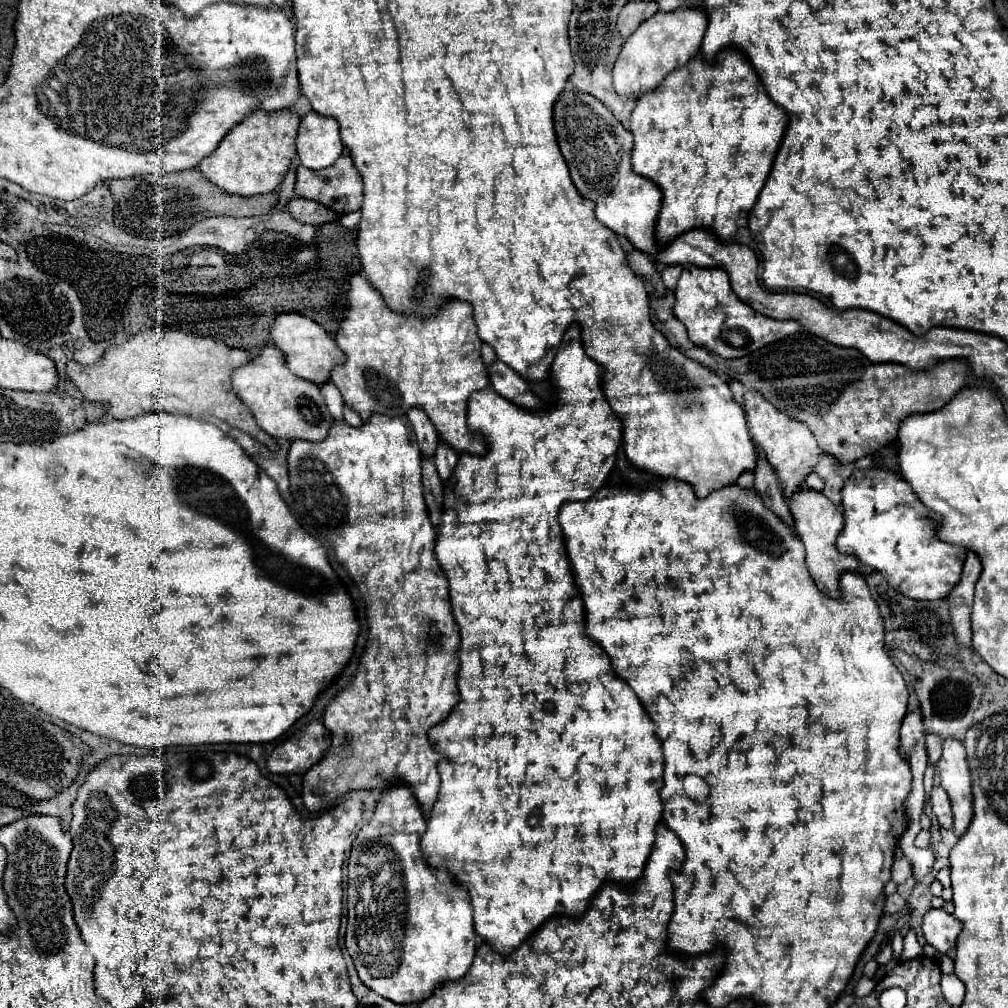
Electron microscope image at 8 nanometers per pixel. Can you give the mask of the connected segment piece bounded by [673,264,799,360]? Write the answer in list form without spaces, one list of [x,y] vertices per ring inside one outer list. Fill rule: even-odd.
[[[693,264],[683,266],[681,278],[675,288],[673,314],[685,324],[689,338],[695,346],[703,346],[725,360],[743,358],[799,330],[799,324],[795,320],[773,320],[741,302],[731,290],[729,276],[723,268],[699,268]]]

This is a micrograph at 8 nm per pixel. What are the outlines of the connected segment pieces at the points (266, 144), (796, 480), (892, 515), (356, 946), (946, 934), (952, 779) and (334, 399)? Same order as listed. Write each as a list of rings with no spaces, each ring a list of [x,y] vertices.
[[[295,110],[279,112],[255,112],[249,114],[215,150],[199,164],[201,174],[211,180],[215,186],[237,196],[257,196],[277,192],[287,170],[291,168],[293,158],[297,156],[295,138],[301,116]]]
[[[749,390],[745,394],[743,410],[747,414],[749,432],[751,432],[753,442],[763,450],[767,462],[771,464],[771,468],[779,476],[783,496],[791,498],[795,494],[795,490],[807,488],[805,478],[813,472],[813,468],[815,468],[815,464],[819,462],[819,456],[821,456],[821,450],[819,450],[811,430],[807,430],[807,426],[803,426],[801,422],[795,422],[795,420],[787,418],[783,412],[775,410],[775,406],[771,402],[767,402],[761,394],[755,394],[755,390]]]
[[[859,470],[853,478],[845,482],[841,496],[843,496],[845,528],[837,538],[839,552],[857,556],[863,564],[873,566],[877,572],[885,576],[885,580],[897,592],[901,592],[907,598],[941,600],[949,596],[949,592],[955,588],[955,584],[961,578],[967,550],[963,546],[939,540],[937,528],[929,520],[929,510],[921,504],[913,488],[899,474],[885,472],[885,470]]]
[[[403,784],[385,790],[371,822],[359,832],[349,858],[347,880],[347,932],[345,946],[353,958],[361,982],[395,1004],[413,1004],[429,998],[445,982],[463,978],[477,950],[473,908],[465,886],[455,884],[447,870],[431,870],[421,854],[425,816]]]
[[[931,908],[923,918],[923,934],[927,944],[937,948],[939,954],[947,954],[961,934],[961,922],[943,908]]]
[[[947,740],[943,744],[943,756],[937,762],[937,768],[941,772],[941,786],[947,790],[953,804],[953,832],[955,836],[963,836],[973,818],[971,772],[963,744]]]
[[[327,382],[327,384],[323,384],[321,386],[321,390],[323,390],[323,398],[325,398],[325,402],[327,402],[327,408],[329,408],[329,412],[331,412],[331,416],[335,418],[335,420],[339,420],[339,422],[343,422],[345,418],[343,418],[343,398],[341,398],[341,394],[337,392],[337,388],[331,384],[331,382]]]

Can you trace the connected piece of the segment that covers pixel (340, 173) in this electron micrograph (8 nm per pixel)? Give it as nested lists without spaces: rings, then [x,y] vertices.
[[[343,154],[337,158],[337,162],[323,170],[309,170],[299,166],[297,170],[297,184],[295,194],[307,200],[315,200],[327,208],[333,208],[337,214],[349,214],[353,210],[359,210],[363,204],[363,184],[361,174],[353,164],[353,158],[349,154]]]

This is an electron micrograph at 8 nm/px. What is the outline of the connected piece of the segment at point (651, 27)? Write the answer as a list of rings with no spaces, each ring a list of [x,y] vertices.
[[[681,6],[671,12],[657,10],[627,40],[613,68],[613,84],[619,94],[645,94],[675,68],[685,66],[699,54],[707,30],[707,14],[699,8]]]

